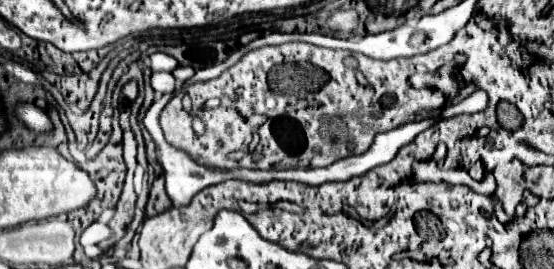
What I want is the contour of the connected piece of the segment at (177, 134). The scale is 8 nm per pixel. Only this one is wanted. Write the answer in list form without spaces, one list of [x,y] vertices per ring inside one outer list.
[[[180,92],[168,102],[168,106],[162,110],[160,124],[162,124],[164,136],[170,144],[192,152],[192,156],[198,158],[198,156],[202,156],[202,148],[206,148],[206,142],[204,142],[204,136],[194,134],[192,118],[182,106],[182,96],[184,94]]]

